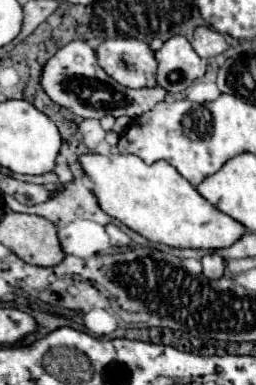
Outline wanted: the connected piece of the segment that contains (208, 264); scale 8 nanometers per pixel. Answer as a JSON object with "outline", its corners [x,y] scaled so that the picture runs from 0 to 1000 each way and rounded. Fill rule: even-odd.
{"outline":[[[809,660],[793,665],[793,712],[816,722],[816,727],[848,727],[871,717],[871,701],[879,701],[879,675],[855,665],[855,660]]]}

